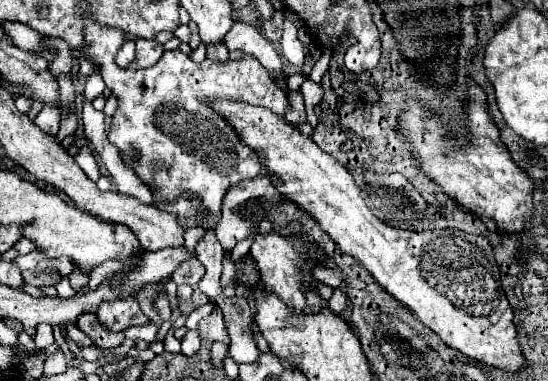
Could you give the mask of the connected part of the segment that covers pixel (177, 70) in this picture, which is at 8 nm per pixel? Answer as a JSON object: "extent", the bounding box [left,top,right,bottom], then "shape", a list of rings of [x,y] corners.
{"extent":[80,18,288,230],"shape":[[[84,18],[84,40],[90,44],[86,50],[80,50],[84,56],[96,62],[98,70],[102,72],[102,78],[112,94],[118,96],[118,108],[112,116],[112,126],[108,132],[108,140],[118,146],[122,156],[136,156],[134,170],[136,174],[152,188],[154,196],[158,200],[174,200],[182,192],[192,192],[200,198],[202,206],[210,212],[210,218],[204,218],[204,228],[212,230],[218,224],[220,206],[224,200],[226,190],[246,178],[256,178],[262,172],[262,164],[258,154],[252,148],[246,148],[238,134],[228,126],[226,120],[222,120],[212,108],[210,100],[214,98],[230,98],[230,100],[242,100],[256,106],[266,106],[274,114],[284,116],[288,110],[288,98],[282,88],[268,76],[266,68],[250,54],[246,54],[242,60],[228,60],[228,62],[216,62],[216,60],[204,60],[202,64],[194,64],[188,54],[180,50],[164,52],[158,64],[144,70],[124,70],[116,66],[114,56],[124,44],[124,32],[116,28],[106,28],[94,22],[92,18]]]}

